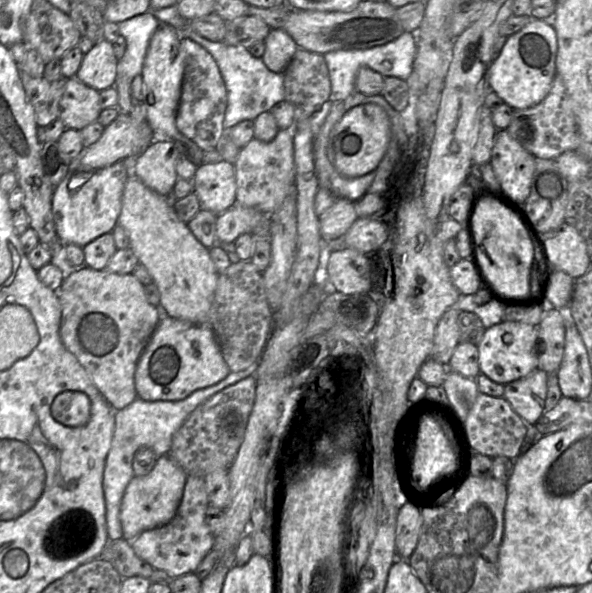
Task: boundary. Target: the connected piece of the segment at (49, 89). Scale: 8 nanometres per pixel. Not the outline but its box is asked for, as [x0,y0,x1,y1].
[21,71,67,127]

